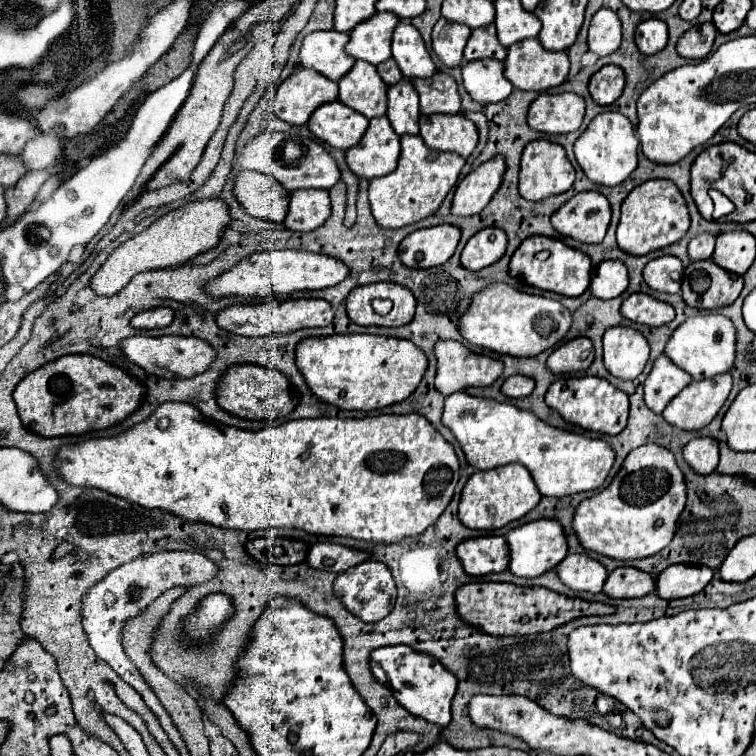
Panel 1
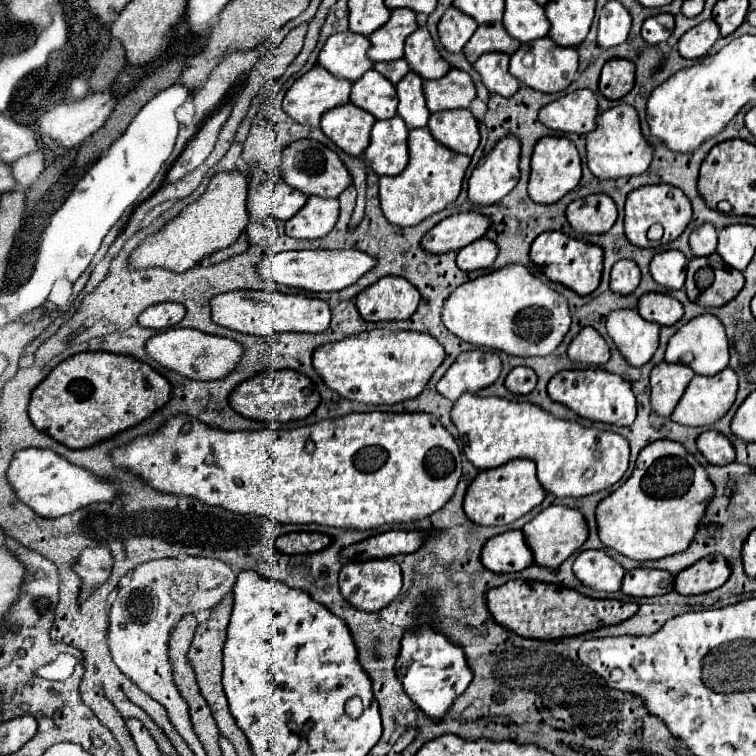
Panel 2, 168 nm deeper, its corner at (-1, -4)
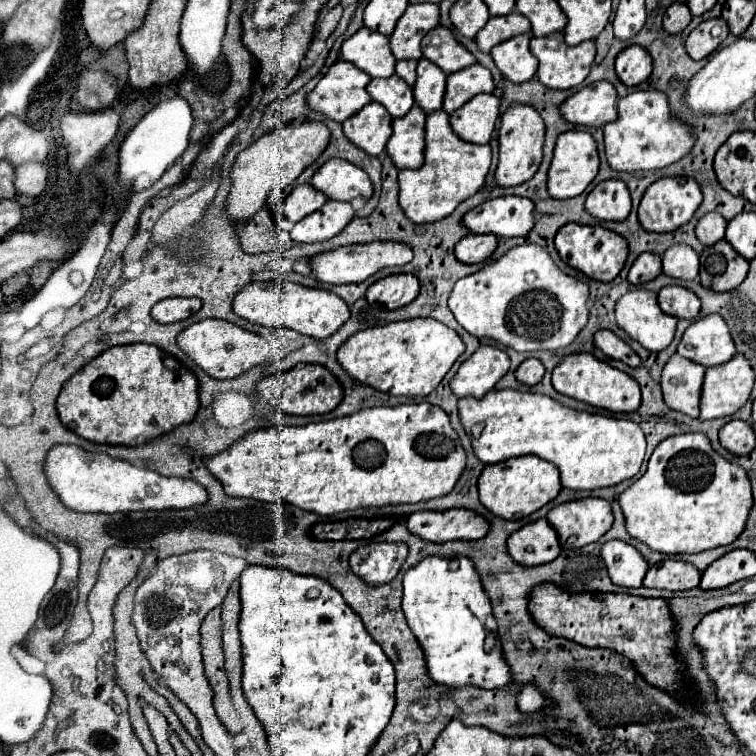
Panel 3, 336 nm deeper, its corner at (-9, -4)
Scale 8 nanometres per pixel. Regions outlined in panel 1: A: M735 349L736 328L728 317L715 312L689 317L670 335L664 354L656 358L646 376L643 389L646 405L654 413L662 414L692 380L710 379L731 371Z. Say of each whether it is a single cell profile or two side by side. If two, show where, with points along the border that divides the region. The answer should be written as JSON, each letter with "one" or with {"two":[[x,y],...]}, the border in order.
{"A":{"two":[[664,354],[683,368],[692,379]]}}

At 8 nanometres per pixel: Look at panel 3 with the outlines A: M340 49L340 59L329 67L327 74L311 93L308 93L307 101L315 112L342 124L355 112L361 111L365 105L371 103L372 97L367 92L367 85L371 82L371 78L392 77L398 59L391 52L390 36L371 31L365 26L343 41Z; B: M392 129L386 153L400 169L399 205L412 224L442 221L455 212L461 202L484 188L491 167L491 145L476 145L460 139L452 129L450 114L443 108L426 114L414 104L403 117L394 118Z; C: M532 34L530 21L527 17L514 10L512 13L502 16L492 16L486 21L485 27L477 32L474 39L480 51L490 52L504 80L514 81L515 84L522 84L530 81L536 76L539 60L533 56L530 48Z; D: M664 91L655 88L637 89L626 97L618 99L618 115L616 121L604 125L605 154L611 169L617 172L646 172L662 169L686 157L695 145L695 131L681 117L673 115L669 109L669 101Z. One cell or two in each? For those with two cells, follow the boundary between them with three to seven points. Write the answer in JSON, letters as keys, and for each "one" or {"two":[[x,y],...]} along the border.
{"A":{"two":[[340,59],[348,60],[372,77]]},"B":{"two":[[428,114],[425,118],[423,136],[423,162],[417,167],[400,170]]},"C":{"two":[[531,32],[527,31],[507,38],[489,51]]},"D":"one"}

